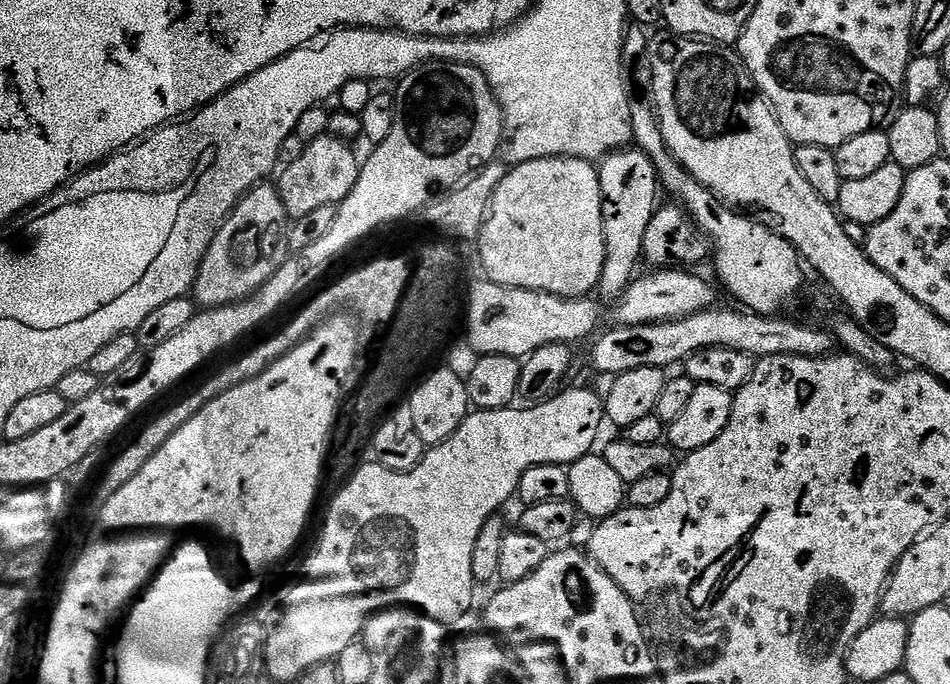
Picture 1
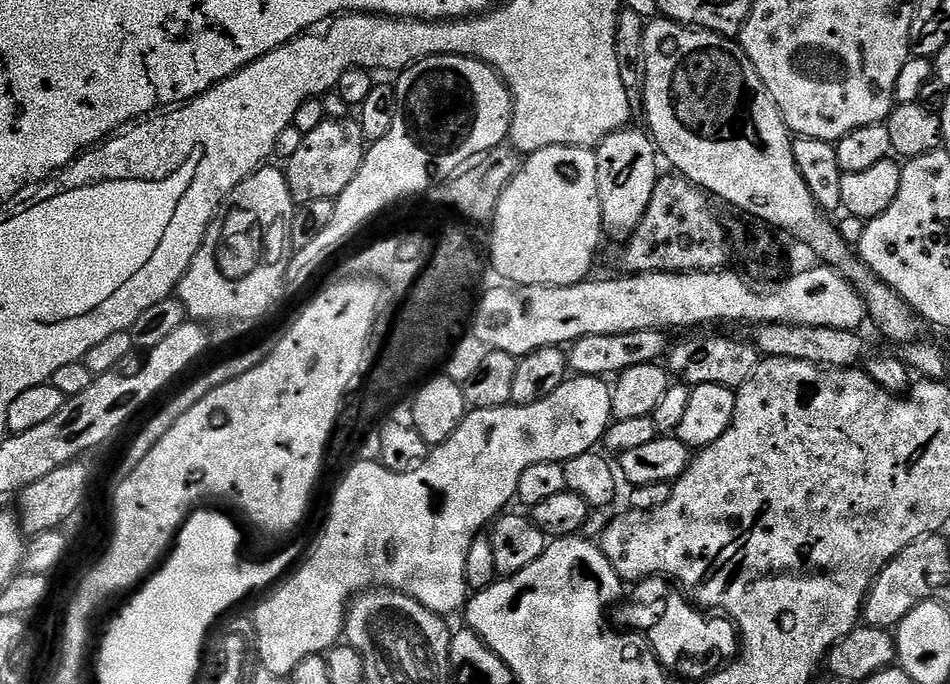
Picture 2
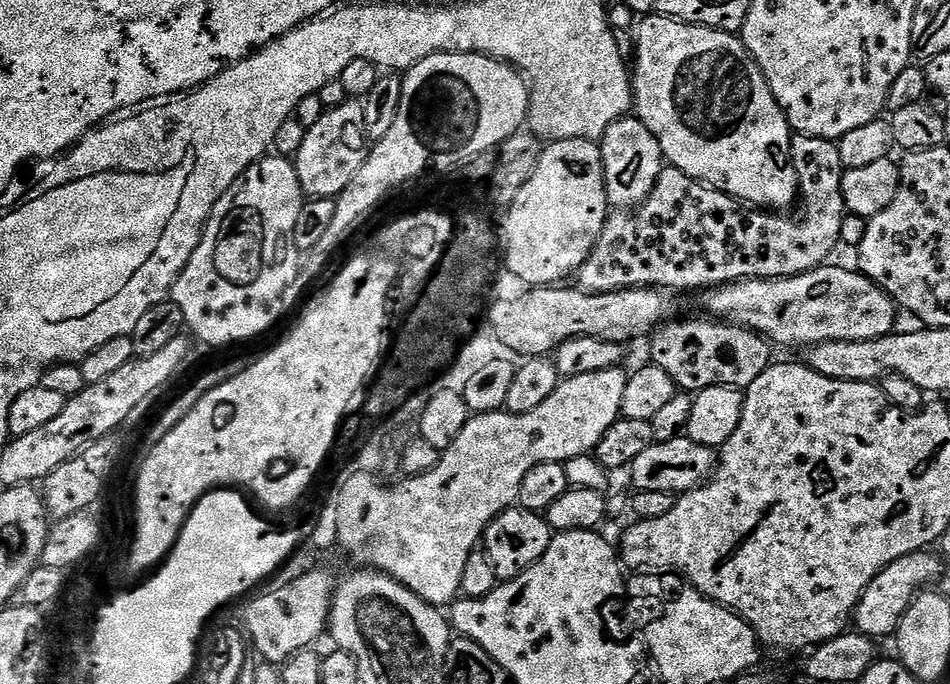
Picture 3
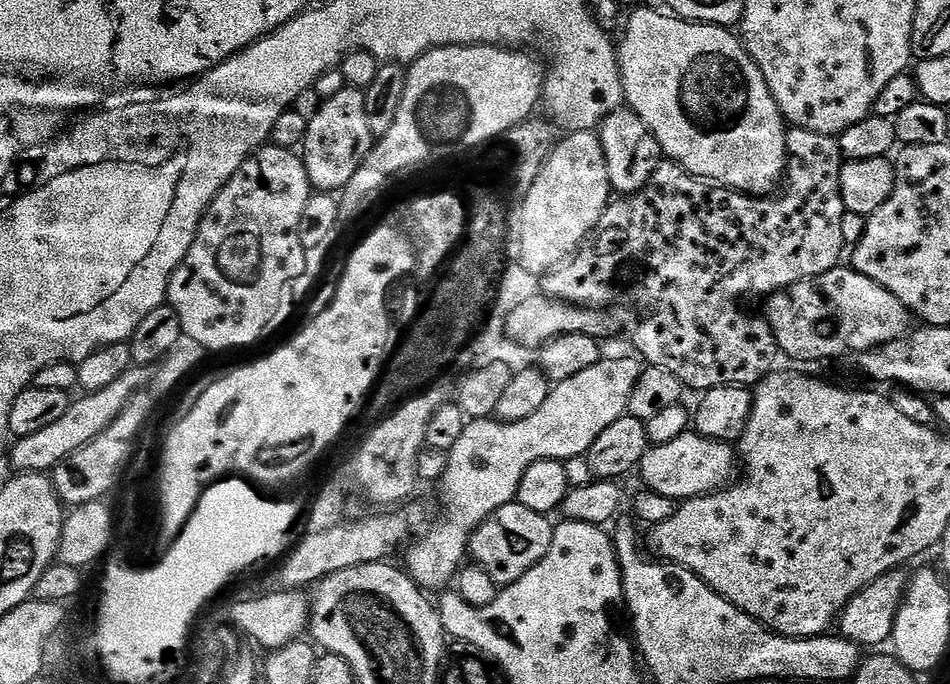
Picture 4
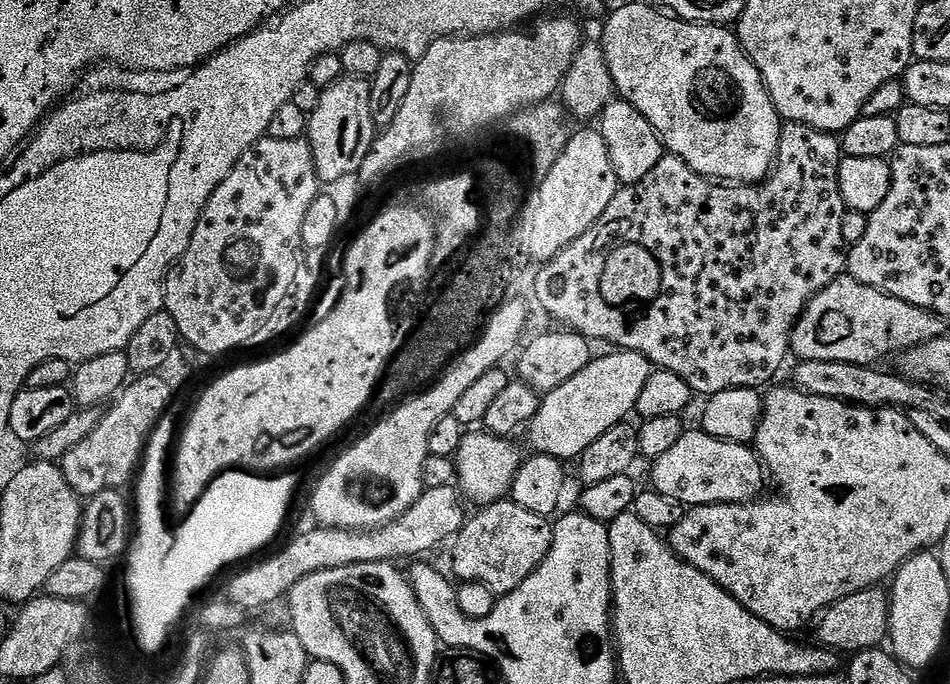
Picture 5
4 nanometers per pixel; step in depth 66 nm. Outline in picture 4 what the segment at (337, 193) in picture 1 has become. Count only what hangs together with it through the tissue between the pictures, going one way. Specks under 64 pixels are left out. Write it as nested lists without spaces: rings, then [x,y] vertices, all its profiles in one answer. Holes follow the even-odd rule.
[[[351,86],[341,87],[341,92],[336,92],[332,97],[321,103],[318,114],[308,121],[306,138],[302,145],[302,155],[306,174],[310,178],[313,189],[316,192],[339,193],[354,178],[358,166],[362,166],[364,159],[372,153],[374,138],[370,134],[370,125],[366,122],[366,98],[361,89]]]

